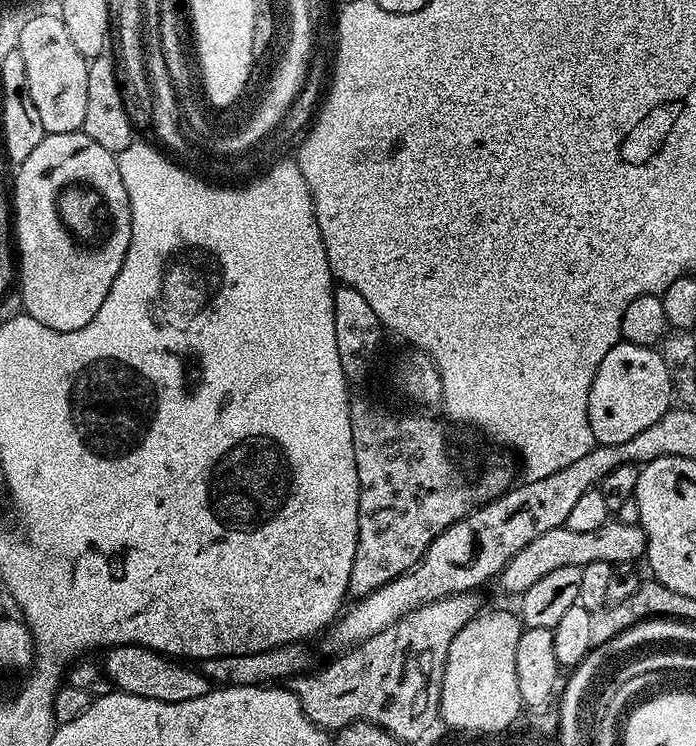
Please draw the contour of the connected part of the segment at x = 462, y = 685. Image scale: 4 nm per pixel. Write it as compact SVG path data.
M481 611L479 615L466 622L465 626L457 631L456 636L449 645L452 647L452 656L448 659L446 668L445 684L445 712L444 717L452 720L453 726L463 726L464 728L500 728L501 722L507 722L512 712L520 712L516 709L518 699L518 674L514 666L514 653L518 650L518 638L522 631L522 621L515 611L512 612L487 612Z

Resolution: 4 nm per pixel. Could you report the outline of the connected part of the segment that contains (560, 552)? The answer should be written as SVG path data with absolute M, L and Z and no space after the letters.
M615 518L609 519L607 524L598 526L598 530L570 530L567 526L546 530L546 534L534 538L530 546L522 546L514 558L502 569L498 577L508 592L523 594L538 582L538 578L546 578L553 570L562 570L562 566L574 566L581 569L590 562L606 562L610 565L635 565L636 559L643 557L648 550L648 538L639 524L624 524Z

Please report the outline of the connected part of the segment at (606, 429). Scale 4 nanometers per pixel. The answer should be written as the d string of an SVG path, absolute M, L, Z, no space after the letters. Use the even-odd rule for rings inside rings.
M615 344L602 358L590 386L588 417L597 445L630 442L634 434L654 426L673 407L672 380L656 348Z

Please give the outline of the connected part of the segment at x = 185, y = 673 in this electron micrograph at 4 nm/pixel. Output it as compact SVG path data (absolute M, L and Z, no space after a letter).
M117 644L107 649L105 656L108 657L102 660L103 674L121 692L129 692L142 698L154 698L158 702L190 702L190 698L202 698L202 694L210 691L210 681L203 671L196 669L195 672L194 669L187 668L192 667L187 663L169 658L152 648L144 648L141 644Z

